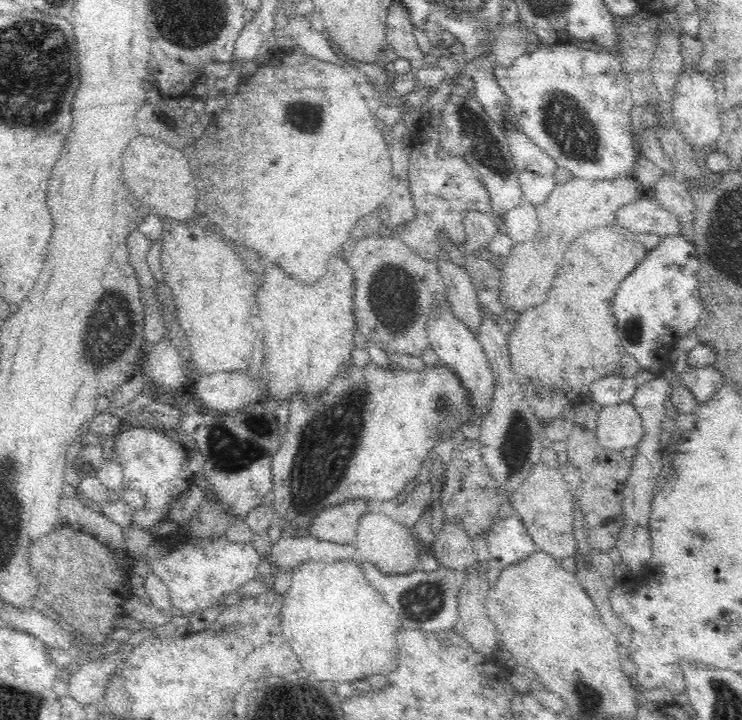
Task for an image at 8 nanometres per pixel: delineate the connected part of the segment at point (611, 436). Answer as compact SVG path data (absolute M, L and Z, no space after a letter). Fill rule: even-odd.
M628 402L602 408L598 415L595 434L602 448L624 452L627 448L635 448L636 444L644 439L645 431L634 404Z

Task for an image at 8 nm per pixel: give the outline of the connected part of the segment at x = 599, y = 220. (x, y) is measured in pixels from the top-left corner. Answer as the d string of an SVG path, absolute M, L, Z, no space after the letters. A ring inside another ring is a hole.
M631 175L620 176L614 180L586 180L573 177L568 182L557 182L551 196L540 206L536 206L539 229L529 241L515 243L510 254L505 256L500 267L499 301L505 310L524 312L530 306L542 304L548 294L556 268L562 264L560 256L568 244L589 229L614 224L617 210L638 198L646 196L643 187ZM534 286L534 288L526 288Z

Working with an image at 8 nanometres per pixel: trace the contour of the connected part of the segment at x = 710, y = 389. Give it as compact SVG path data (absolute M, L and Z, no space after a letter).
M713 365L704 368L690 368L689 366L679 376L681 384L689 387L698 404L707 402L715 396L724 385L724 376Z

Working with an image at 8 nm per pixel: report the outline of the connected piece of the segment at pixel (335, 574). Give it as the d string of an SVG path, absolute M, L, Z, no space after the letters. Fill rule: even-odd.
M304 562L294 568L291 584L283 596L280 610L280 624L286 642L300 659L301 668L310 672L313 678L332 682L352 682L366 676L391 675L398 668L396 658L396 632L403 621L392 610L392 606L372 588L364 576L364 570L356 562Z

